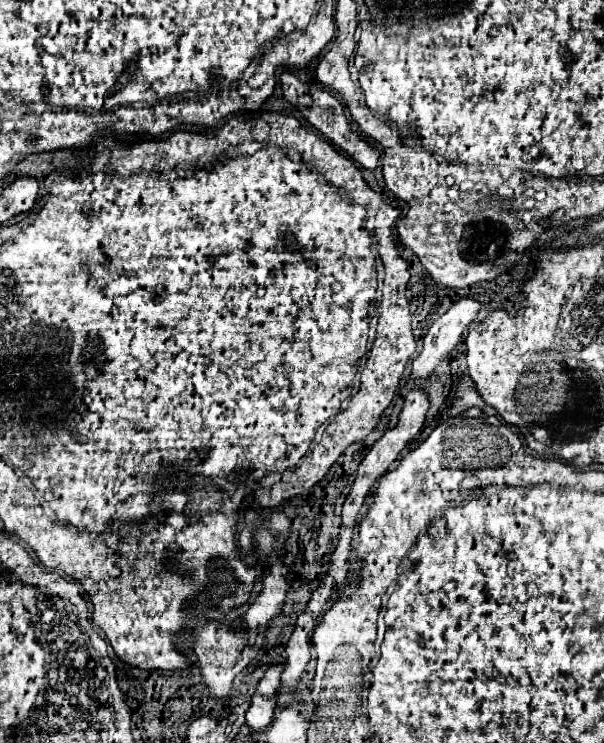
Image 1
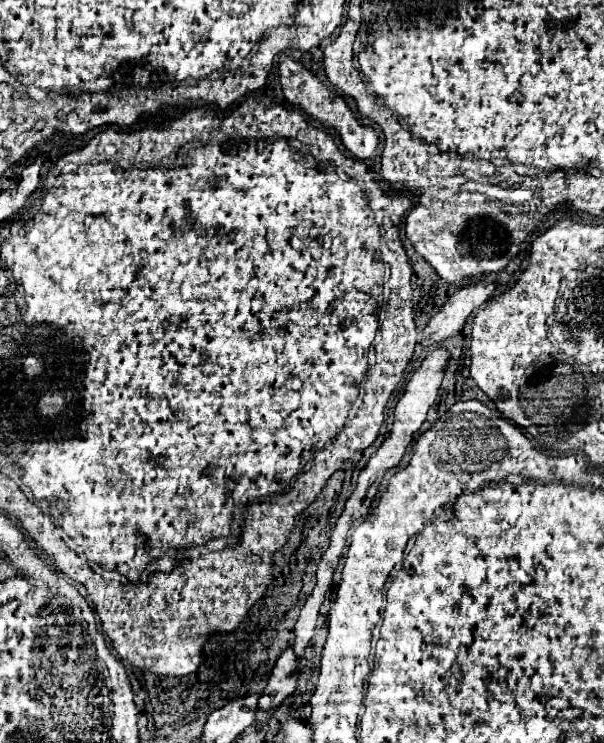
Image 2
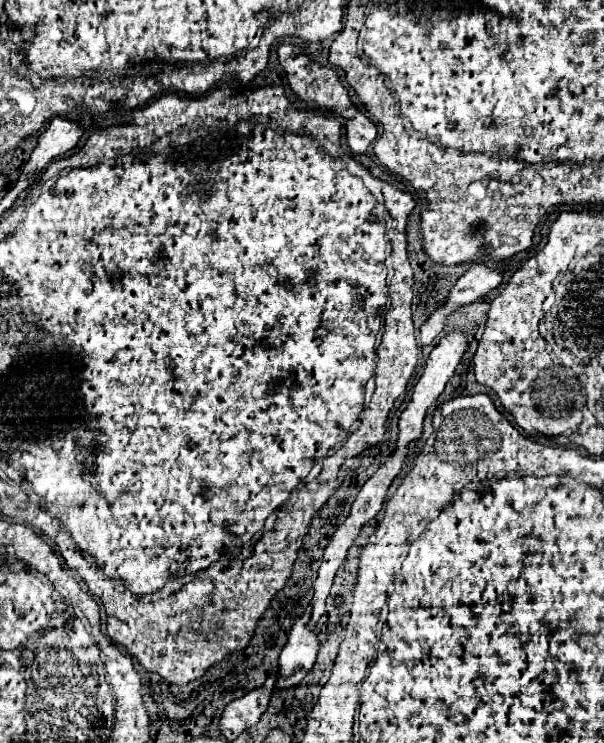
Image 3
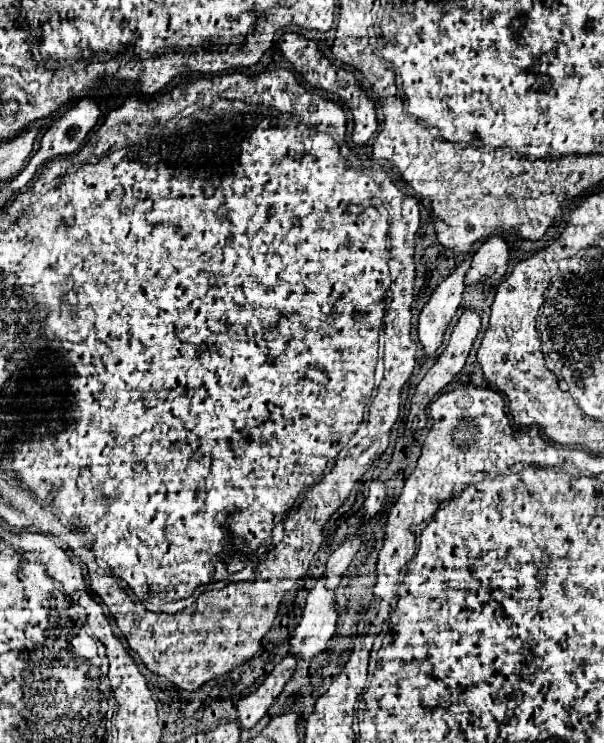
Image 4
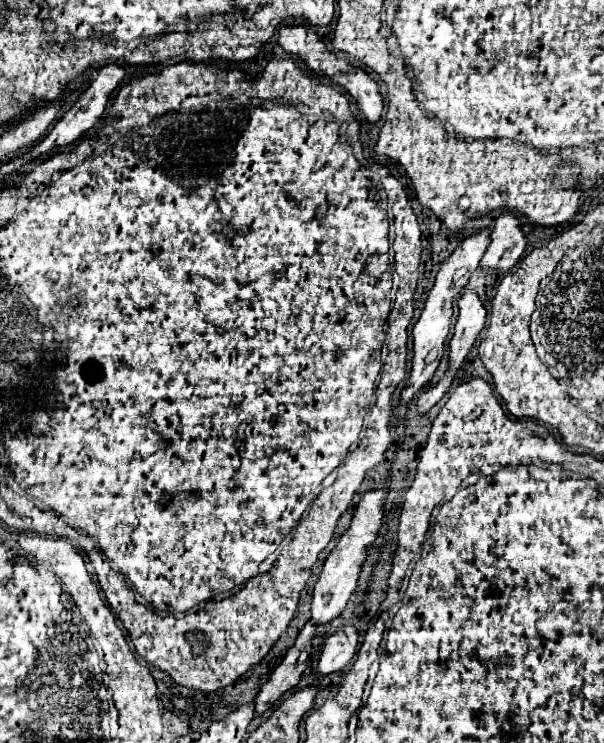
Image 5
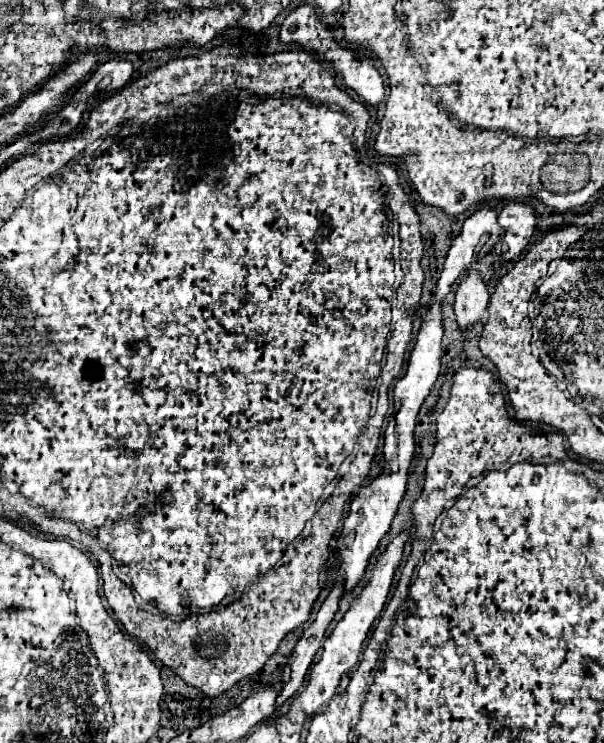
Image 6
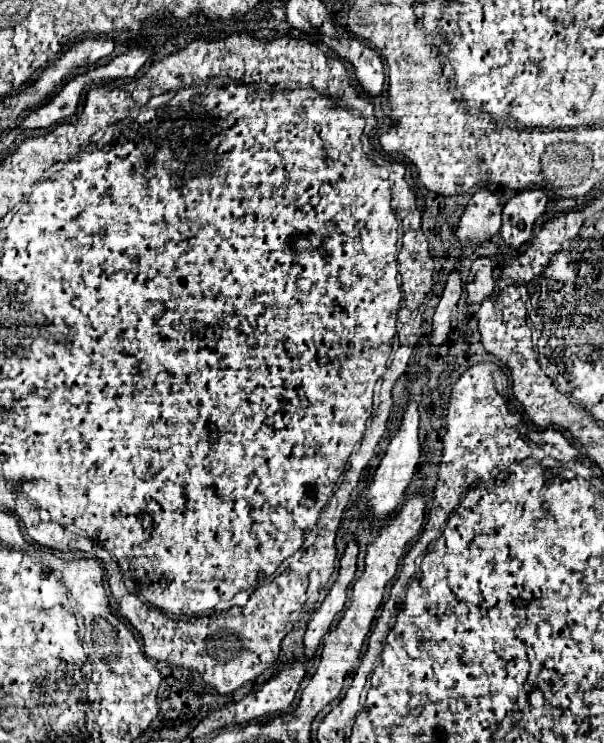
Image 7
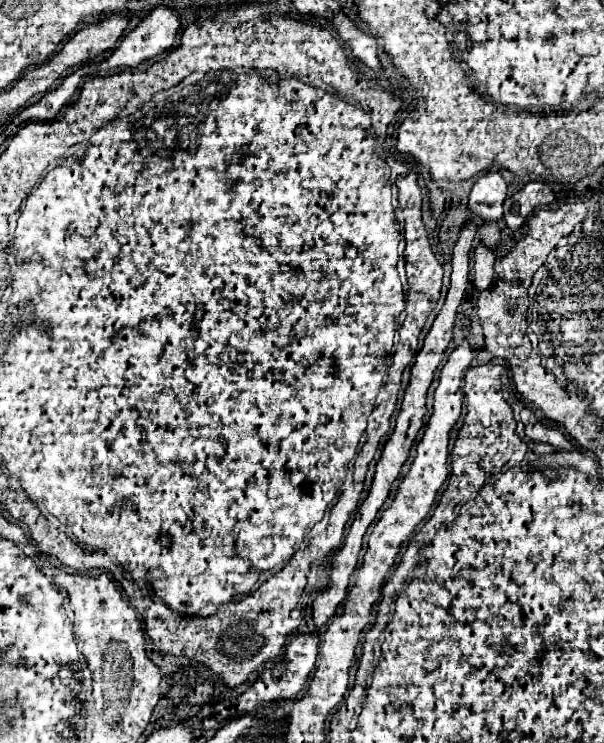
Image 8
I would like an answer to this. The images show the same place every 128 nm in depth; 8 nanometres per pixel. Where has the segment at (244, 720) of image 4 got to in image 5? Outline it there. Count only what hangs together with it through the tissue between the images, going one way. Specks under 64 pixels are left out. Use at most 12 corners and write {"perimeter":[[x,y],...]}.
{"perimeter":[[310,622],[254,698],[256,716],[300,682],[308,666]]}

